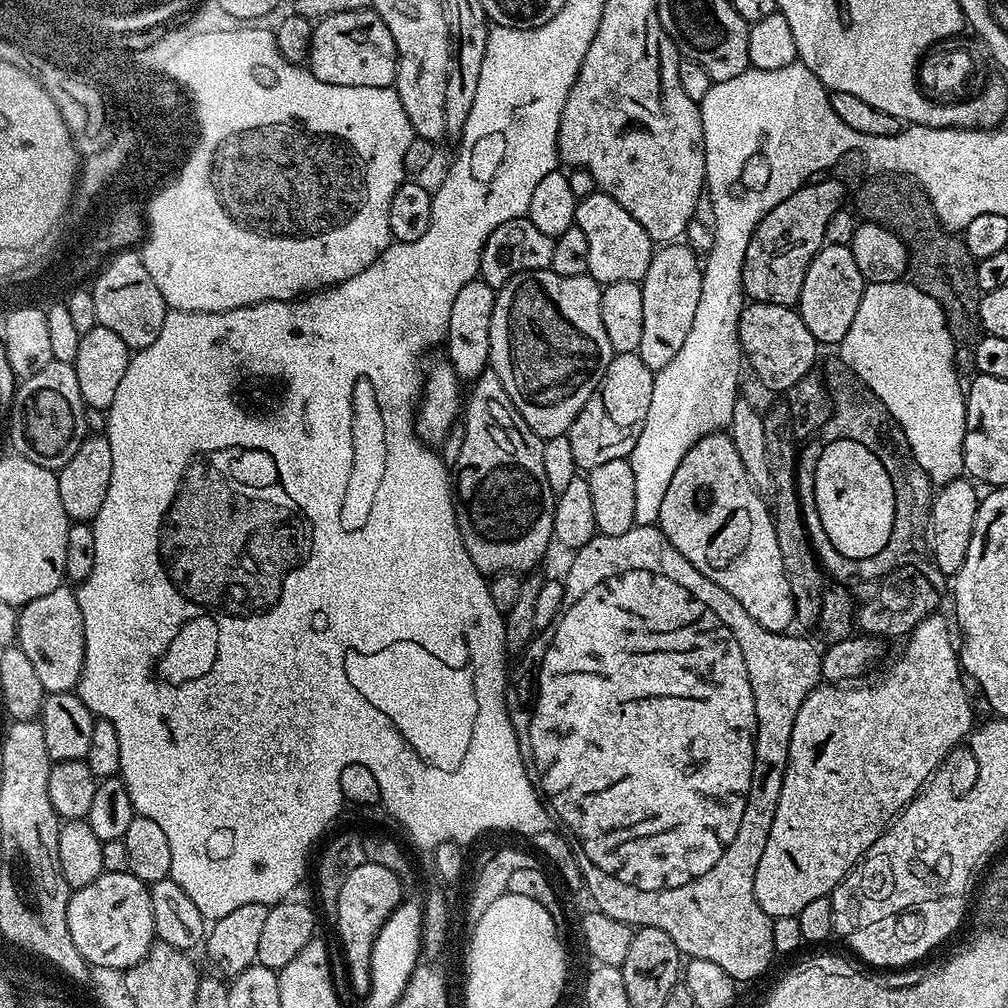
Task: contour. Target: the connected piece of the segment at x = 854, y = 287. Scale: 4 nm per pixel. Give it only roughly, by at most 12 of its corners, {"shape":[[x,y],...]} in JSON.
{"shape":[[825,243],[798,311],[817,345],[839,345],[866,287],[847,244]]}

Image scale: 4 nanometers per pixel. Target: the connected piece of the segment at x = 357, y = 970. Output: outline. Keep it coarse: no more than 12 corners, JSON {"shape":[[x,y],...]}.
{"shape":[[365,862],[334,909],[348,980],[372,985],[372,951],[405,899],[402,880]]}

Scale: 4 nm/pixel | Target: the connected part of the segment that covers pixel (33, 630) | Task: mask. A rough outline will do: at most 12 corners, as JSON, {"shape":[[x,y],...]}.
{"shape":[[61,586],[16,614],[15,643],[45,693],[84,669],[75,591]]}

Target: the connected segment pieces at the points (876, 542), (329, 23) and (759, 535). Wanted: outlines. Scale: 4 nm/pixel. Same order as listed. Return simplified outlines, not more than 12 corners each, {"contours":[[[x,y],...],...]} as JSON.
{"contours":[[[829,440],[814,470],[822,530],[869,559],[894,523],[880,464]],[[371,7],[315,21],[306,67],[391,88],[394,38]],[[731,435],[678,462],[658,527],[771,632],[794,598]]]}

